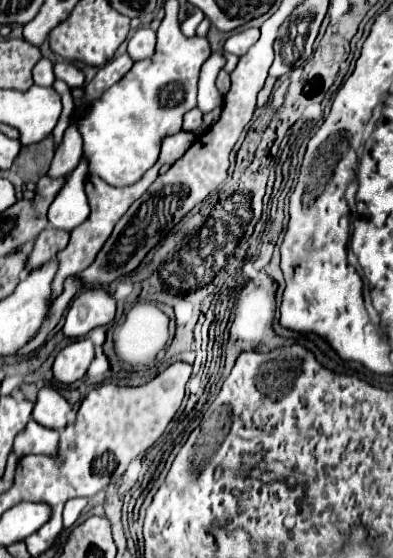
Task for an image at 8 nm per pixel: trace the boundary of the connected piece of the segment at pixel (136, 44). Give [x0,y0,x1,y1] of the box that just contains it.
[127,27,155,63]

